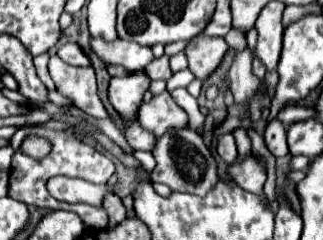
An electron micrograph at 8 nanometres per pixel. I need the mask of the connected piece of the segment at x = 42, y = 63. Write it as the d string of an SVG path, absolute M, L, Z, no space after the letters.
M42 53L42 55L34 57L34 65L36 65L36 71L38 71L40 81L44 81L44 85L46 85L50 91L52 91L52 89L56 89L56 87L54 87L52 77L48 75L48 53Z

